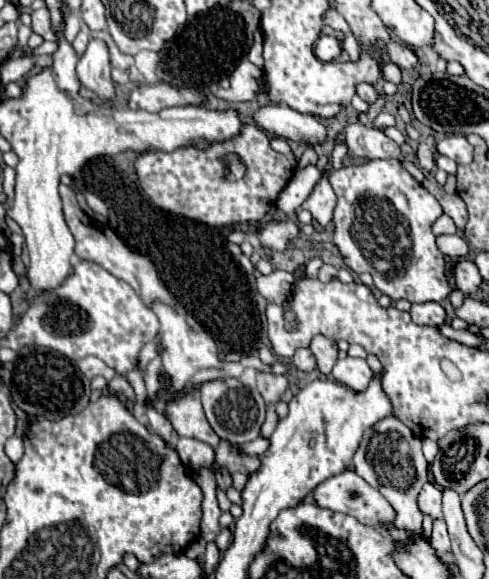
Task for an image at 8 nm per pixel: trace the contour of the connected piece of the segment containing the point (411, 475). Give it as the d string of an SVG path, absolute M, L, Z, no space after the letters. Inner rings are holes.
M389 415L377 421L371 429L365 431L363 441L353 457L355 473L363 477L371 487L375 487L395 509L395 525L413 531L413 535L421 535L421 509L417 505L417 495L425 481L429 481L429 463L421 451L421 439L413 435L413 431L403 425L397 417Z

